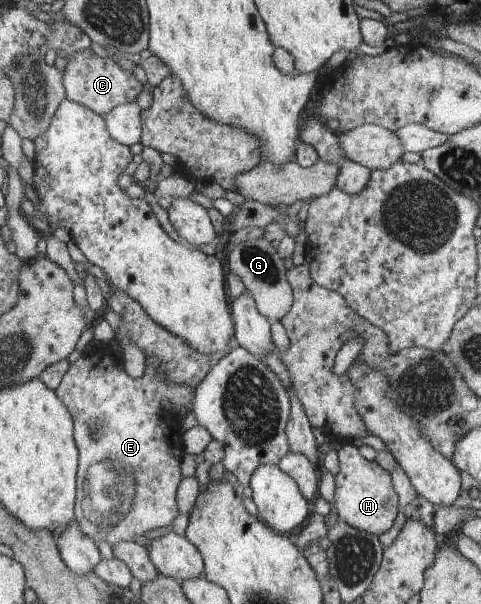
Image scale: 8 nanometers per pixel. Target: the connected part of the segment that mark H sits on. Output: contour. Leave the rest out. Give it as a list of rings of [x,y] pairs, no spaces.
[[[352,443],[344,444],[339,450],[340,472],[335,477],[334,504],[337,514],[350,526],[381,535],[394,526],[398,518],[398,492],[394,490],[392,473],[380,468],[378,462],[366,460],[362,452]]]

